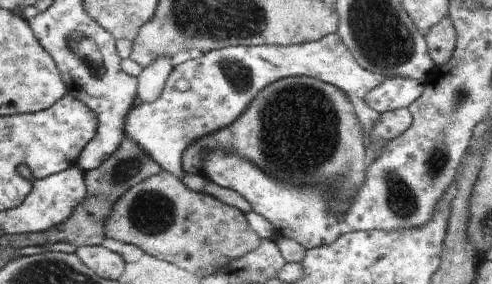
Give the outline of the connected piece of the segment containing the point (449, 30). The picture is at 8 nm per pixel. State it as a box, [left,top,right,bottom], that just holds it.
[425,16,457,65]

